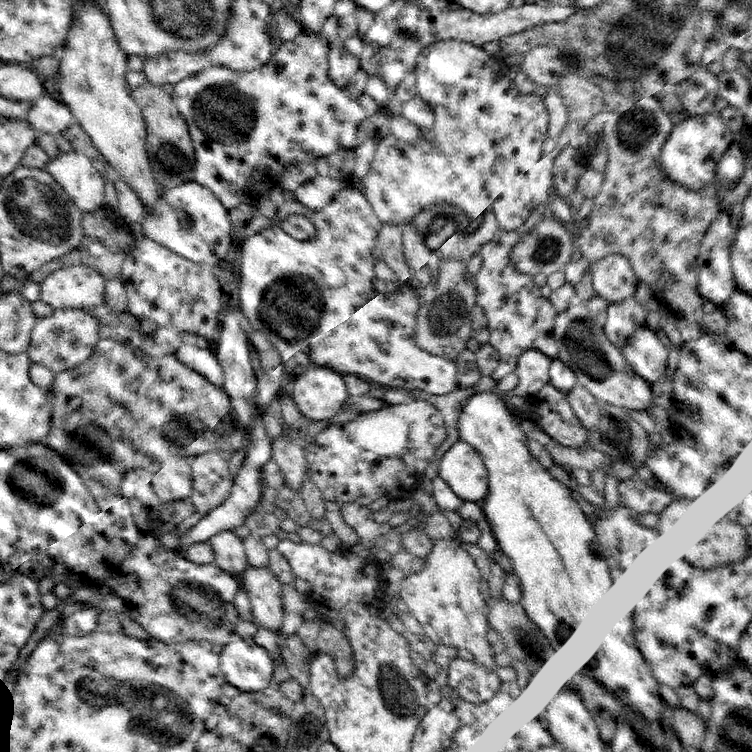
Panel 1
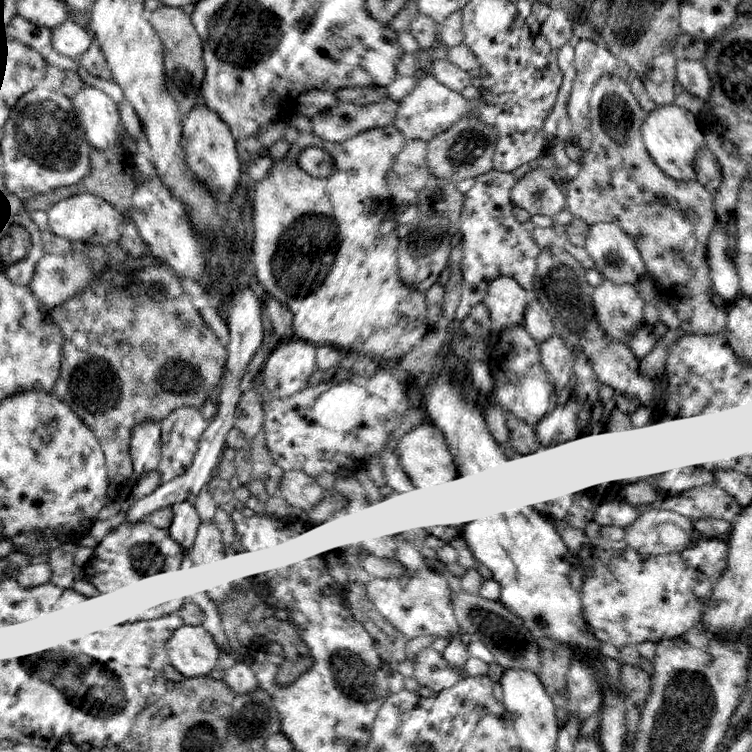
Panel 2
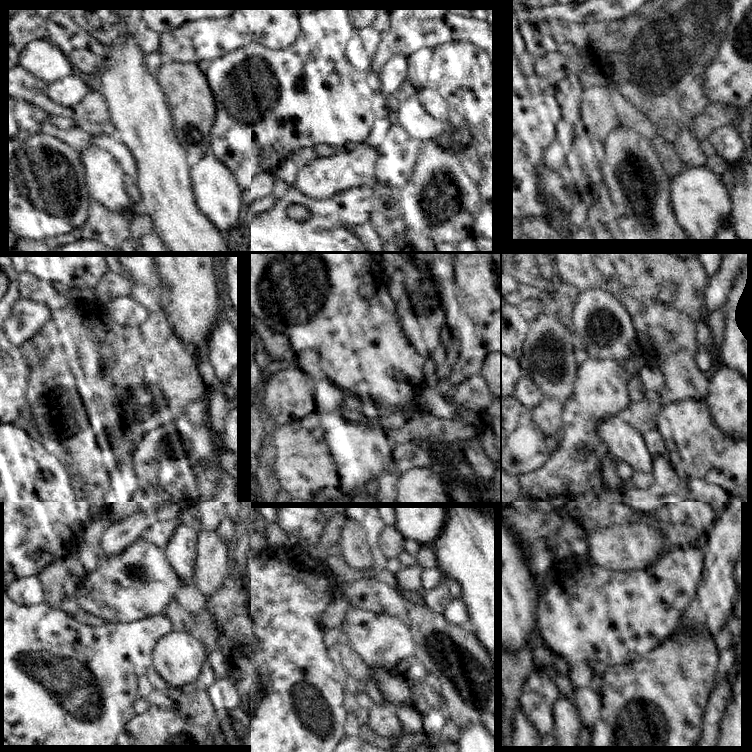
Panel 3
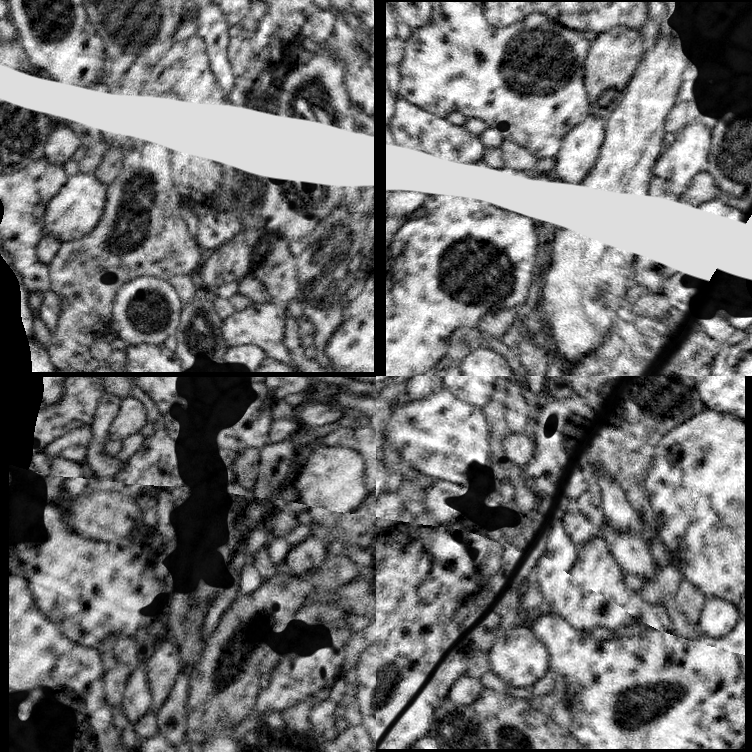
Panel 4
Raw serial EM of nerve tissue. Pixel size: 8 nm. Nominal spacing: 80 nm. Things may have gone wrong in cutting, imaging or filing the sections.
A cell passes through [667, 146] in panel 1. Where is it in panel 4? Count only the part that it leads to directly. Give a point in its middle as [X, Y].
[76, 210]

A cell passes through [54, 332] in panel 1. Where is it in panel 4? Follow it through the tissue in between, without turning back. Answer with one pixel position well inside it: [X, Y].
[715, 326]

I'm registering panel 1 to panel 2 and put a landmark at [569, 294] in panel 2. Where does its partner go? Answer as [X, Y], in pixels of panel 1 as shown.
[585, 342]

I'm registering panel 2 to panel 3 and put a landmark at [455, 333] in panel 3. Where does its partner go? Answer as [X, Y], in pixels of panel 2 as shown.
[462, 258]

